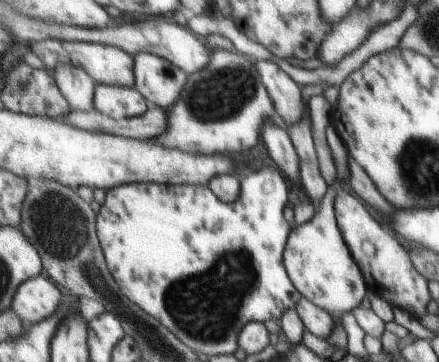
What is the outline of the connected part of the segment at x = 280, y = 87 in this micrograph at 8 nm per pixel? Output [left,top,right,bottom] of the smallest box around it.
[257,60,305,125]

